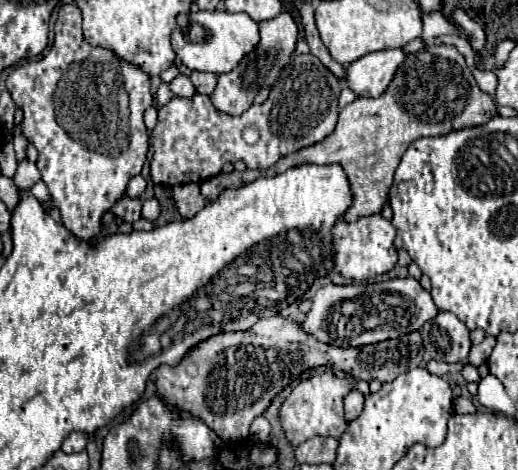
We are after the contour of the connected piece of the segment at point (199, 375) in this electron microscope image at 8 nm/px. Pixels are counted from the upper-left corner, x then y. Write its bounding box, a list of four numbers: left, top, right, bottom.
[156,316,424,442]

